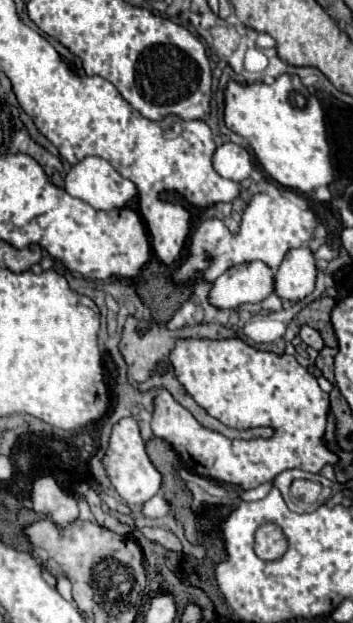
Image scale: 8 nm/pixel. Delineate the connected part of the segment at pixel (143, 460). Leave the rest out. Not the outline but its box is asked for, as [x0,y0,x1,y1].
[107,418,161,504]

